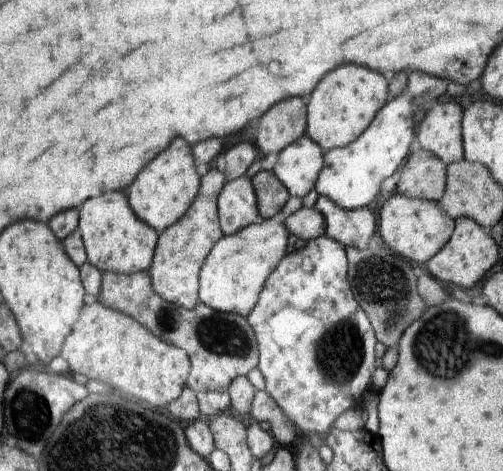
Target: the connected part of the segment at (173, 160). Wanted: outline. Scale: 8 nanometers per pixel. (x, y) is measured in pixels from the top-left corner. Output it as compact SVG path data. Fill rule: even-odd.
M175 138L171 146L153 158L153 166L133 182L133 190L129 190L128 202L135 214L151 226L159 236L163 230L176 224L189 209L197 197L200 188L200 177L196 172L194 159L191 158L191 148L183 138Z

